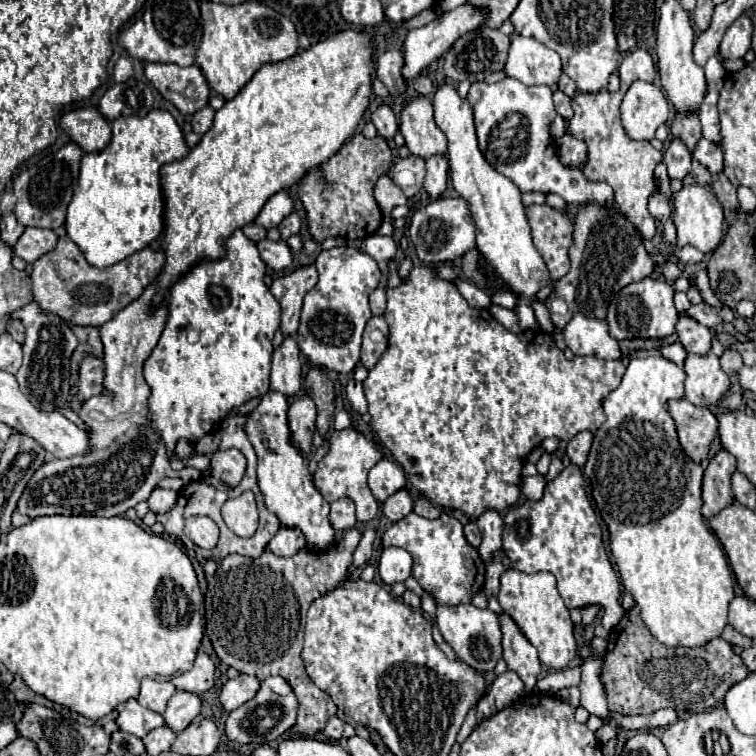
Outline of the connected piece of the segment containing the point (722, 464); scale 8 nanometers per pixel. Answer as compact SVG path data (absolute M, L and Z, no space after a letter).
M721 449L707 465L703 475L703 517L711 519L721 509L733 503L733 491L729 475L735 471L735 459L725 449Z

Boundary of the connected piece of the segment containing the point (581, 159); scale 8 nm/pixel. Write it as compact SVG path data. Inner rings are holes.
M565 133L557 145L559 145L559 159L567 167L581 169L587 163L587 145L575 139L571 133Z

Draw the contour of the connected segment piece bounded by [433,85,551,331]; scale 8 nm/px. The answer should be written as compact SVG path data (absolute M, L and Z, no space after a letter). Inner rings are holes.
M451 85L437 89L433 97L435 123L449 139L449 167L451 181L455 191L469 201L473 219L477 223L477 251L497 269L501 279L511 287L511 293L517 297L513 313L519 319L521 329L537 329L539 323L533 313L533 301L537 301L539 289L551 283L549 269L541 255L537 253L531 241L531 227L525 217L525 207L521 203L521 191L511 179L505 179L501 173L493 171L477 147L473 111L467 99L461 99Z

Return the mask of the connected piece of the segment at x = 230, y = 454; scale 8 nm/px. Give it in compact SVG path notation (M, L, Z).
M227 449L227 451L217 451L211 457L211 473L203 475L213 475L215 479L237 487L239 481L245 475L245 467L247 467L247 459L239 449Z

